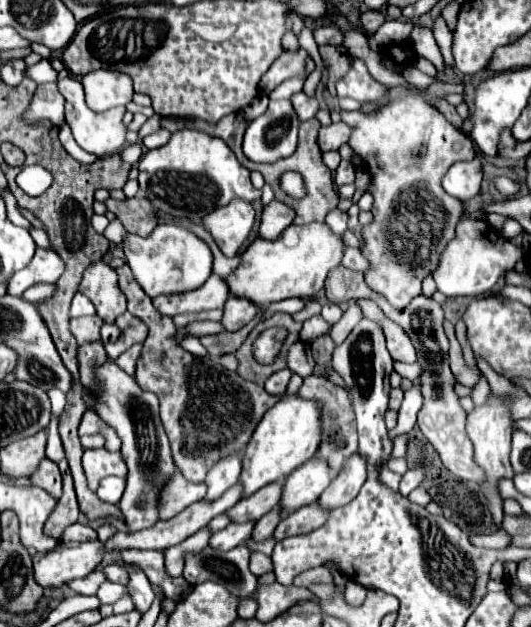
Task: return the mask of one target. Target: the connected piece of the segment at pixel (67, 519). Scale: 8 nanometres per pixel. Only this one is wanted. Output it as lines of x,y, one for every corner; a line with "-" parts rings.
64,458
58,463
62,478
64,478
64,488
62,488
62,496
54,508
54,512
50,514
48,522
44,524
44,534
54,538
54,540
62,540
62,532
78,522
78,516
80,516
80,508
78,508
78,502
76,502
76,494
74,494
74,483
69,470
69,465

